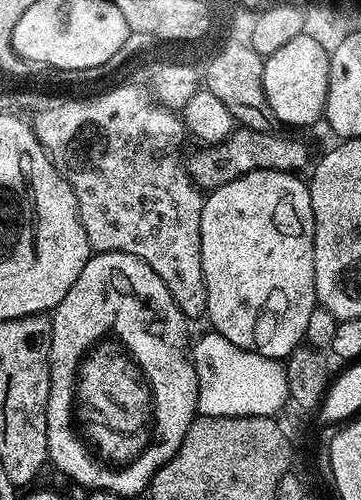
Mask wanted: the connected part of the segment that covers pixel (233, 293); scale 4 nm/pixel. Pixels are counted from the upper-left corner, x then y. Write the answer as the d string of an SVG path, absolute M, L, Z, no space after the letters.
M252 171L204 196L202 269L212 330L244 350L284 361L302 346L307 321L318 306L313 252L313 210L304 178L287 171Z

